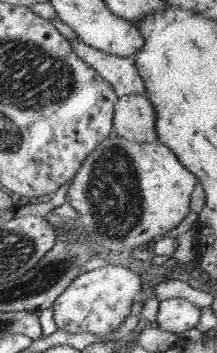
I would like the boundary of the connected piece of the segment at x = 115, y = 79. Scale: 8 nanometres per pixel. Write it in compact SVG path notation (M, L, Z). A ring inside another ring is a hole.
M71 42L74 51L92 66L105 80L108 80L119 97L146 92L141 76L132 57L118 57L94 49L81 42Z

